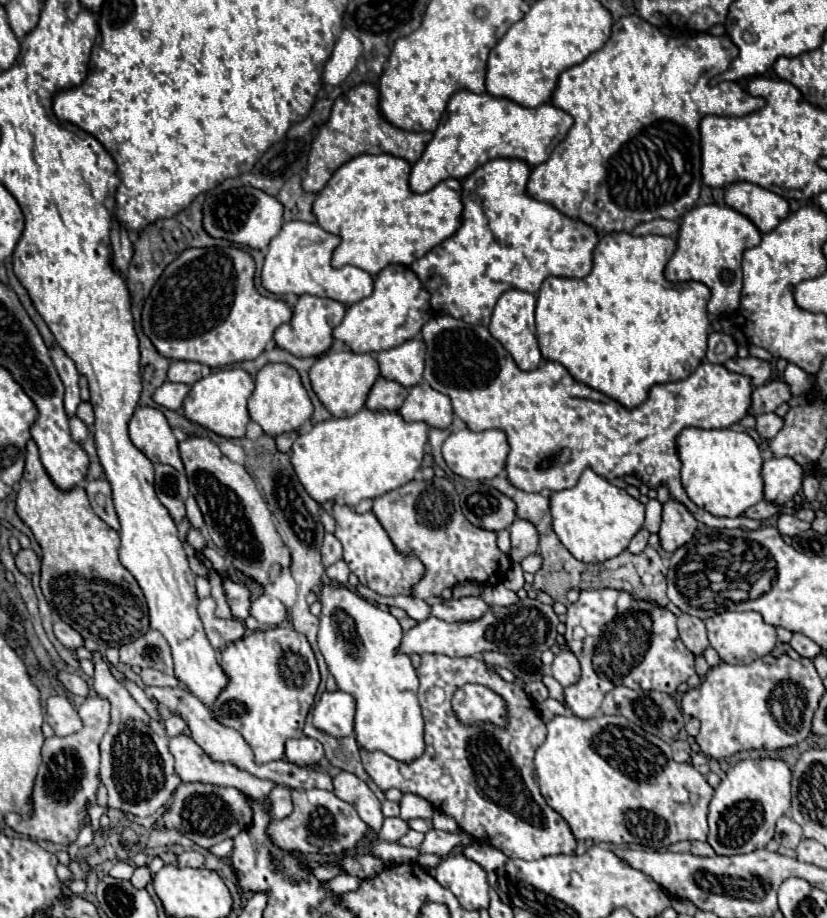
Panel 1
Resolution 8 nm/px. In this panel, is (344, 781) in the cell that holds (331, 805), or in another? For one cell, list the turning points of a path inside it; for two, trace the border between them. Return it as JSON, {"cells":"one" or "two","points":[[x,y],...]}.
{"cells":"two","points":[[333,791],[336,797],[356,808],[358,815],[368,825],[369,830]]}

